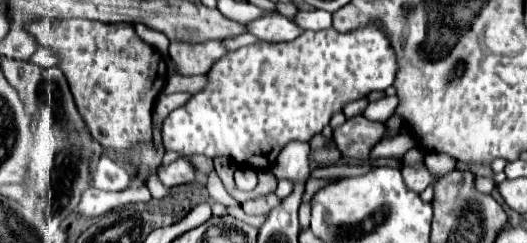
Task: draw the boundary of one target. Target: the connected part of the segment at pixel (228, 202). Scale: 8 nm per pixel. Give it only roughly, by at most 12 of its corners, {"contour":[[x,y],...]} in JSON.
{"contour":[[215,170],[208,175],[210,198],[225,206],[240,206],[227,193]]}

